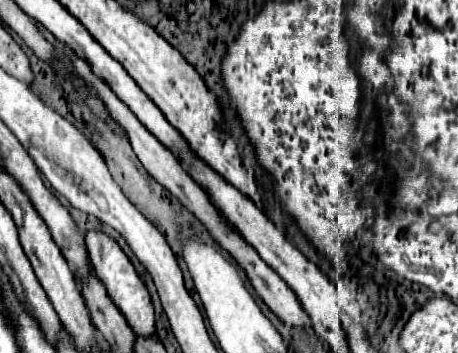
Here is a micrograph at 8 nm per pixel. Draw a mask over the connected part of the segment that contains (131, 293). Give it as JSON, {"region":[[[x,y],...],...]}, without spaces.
{"region":[[[86,231],[84,241],[86,241],[86,249],[88,249],[88,255],[96,269],[98,279],[104,283],[114,305],[124,313],[132,331],[136,335],[152,335],[156,329],[154,329],[154,307],[152,307],[148,289],[144,287],[142,279],[138,277],[134,265],[130,263],[130,259],[122,251],[122,247],[104,231]]]}

